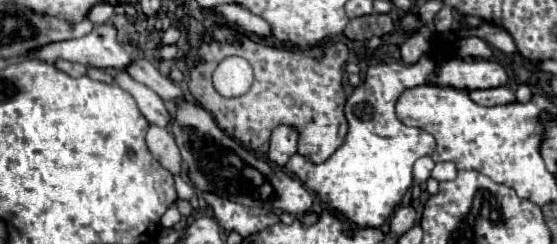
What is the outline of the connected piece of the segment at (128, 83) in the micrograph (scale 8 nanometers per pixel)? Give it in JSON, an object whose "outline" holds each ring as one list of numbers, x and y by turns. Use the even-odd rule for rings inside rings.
{"outline":[[119,72,115,76,115,84,121,86,123,90,127,90,135,98,141,114,147,118,149,124,167,126,171,122,171,114,169,114,165,102,147,86,143,86,141,82,135,82,127,72]]}

